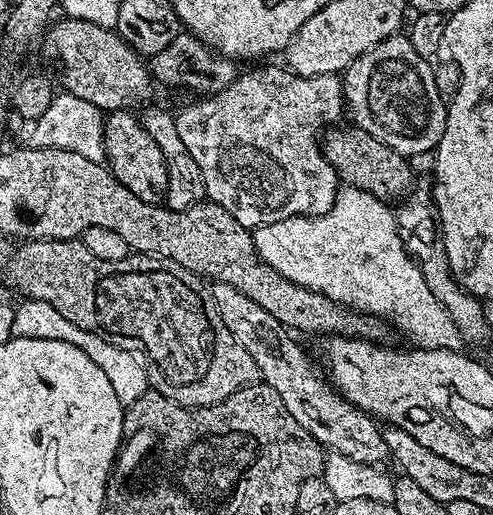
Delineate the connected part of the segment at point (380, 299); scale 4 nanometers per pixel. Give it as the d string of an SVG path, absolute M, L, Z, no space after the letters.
M345 187L338 192L337 202L331 211L318 217L292 217L279 223L260 225L252 230L252 234L253 245L261 261L291 283L302 285L319 295L327 295L327 299L337 301L348 309L358 309L360 313L370 313L390 322L394 330L402 329L418 349L461 351L466 348L467 343L463 335L459 335L459 327L455 327L455 319L451 319L443 303L431 295L427 279L423 279L423 271L419 271L413 256L405 249L397 230L394 210L375 195L362 189Z

